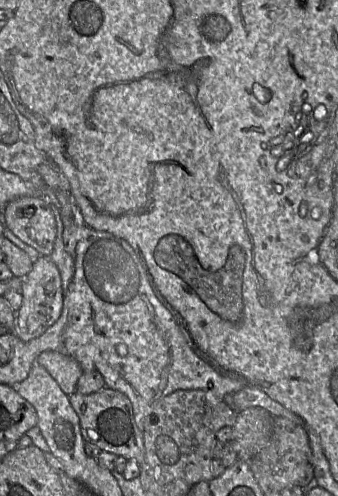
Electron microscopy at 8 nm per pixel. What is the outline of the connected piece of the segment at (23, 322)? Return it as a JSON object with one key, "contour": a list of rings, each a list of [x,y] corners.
{"contour":[[[41,255],[23,279],[22,304],[16,312],[14,334],[23,341],[42,335],[59,318],[63,307],[63,290],[59,271],[49,256]]]}

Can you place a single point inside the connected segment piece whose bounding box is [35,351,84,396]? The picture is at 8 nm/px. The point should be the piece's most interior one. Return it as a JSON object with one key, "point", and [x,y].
{"point":[66,371]}

